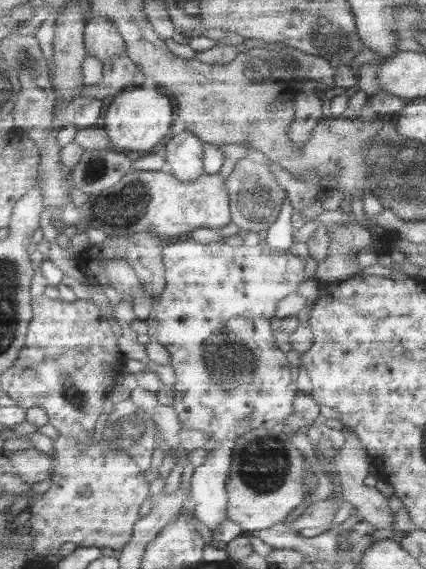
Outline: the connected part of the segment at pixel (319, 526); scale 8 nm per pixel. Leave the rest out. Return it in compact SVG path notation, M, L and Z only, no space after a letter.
M327 499L327 501L319 501L319 503L309 503L309 509L295 519L293 523L289 523L287 527L301 531L305 537L317 537L321 533L327 533L331 529L331 521L335 519L337 511L339 511L339 503L335 499Z

